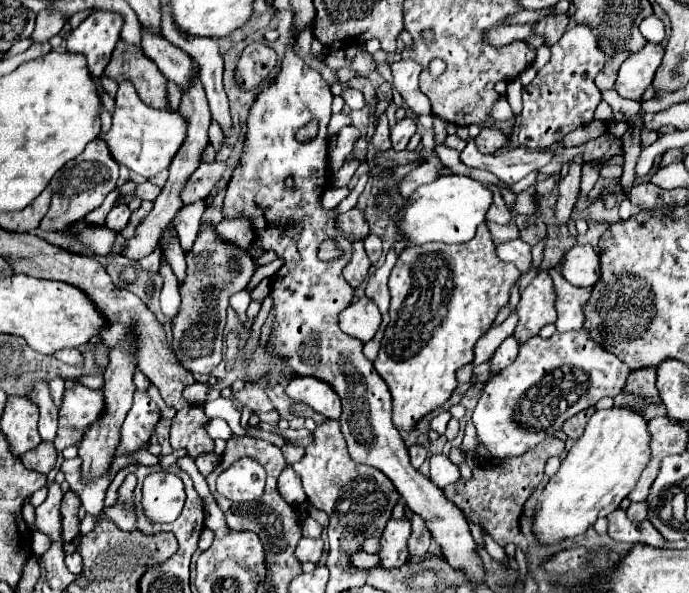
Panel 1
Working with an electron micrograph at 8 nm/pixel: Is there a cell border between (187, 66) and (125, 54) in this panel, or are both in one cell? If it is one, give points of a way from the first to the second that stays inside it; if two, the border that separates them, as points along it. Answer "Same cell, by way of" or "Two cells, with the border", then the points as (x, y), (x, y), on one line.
Two cells, with the border (141, 45), (143, 53), (149, 59), (152, 59), (152, 62), (155, 62), (155, 65), (159, 67), (159, 71), (168, 80)

